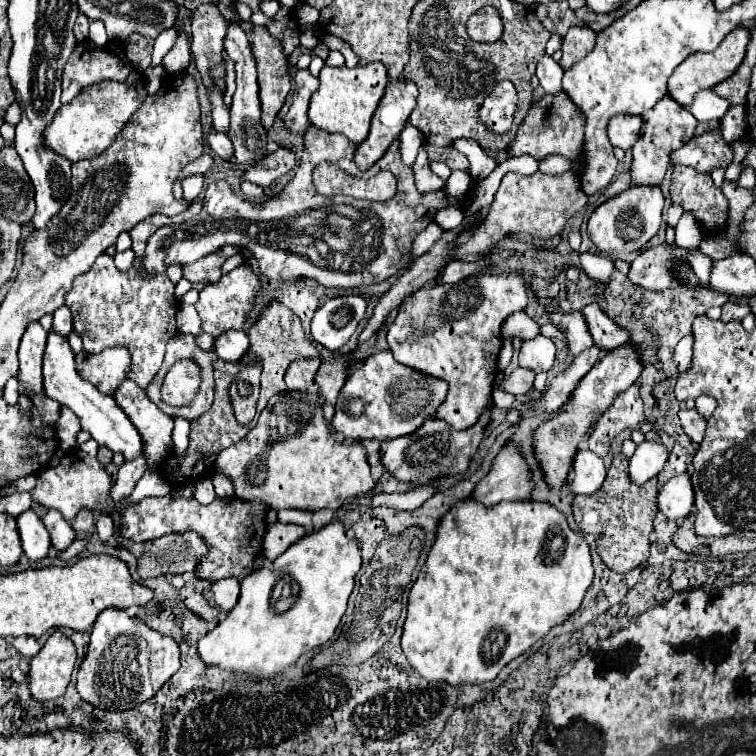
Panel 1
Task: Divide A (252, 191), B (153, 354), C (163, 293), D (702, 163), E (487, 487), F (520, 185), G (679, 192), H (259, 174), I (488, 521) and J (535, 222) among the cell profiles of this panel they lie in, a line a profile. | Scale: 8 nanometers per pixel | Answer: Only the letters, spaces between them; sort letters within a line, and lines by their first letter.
A
B C
D
E
F J
G
H
I

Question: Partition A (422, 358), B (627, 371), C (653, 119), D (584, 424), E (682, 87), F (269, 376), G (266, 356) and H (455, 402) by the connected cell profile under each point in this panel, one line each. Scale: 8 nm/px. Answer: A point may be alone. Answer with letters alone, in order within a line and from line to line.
A H
B D
C
E
F G

